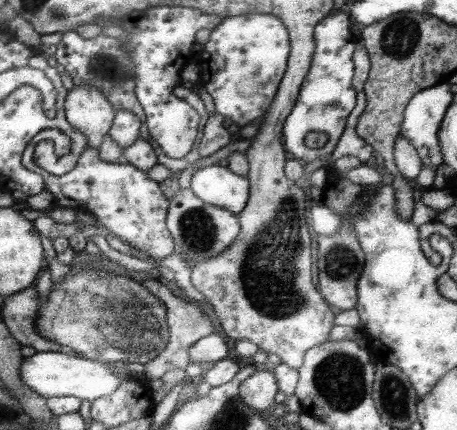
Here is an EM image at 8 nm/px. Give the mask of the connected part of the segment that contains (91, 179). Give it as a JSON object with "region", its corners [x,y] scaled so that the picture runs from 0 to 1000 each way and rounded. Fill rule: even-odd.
{"region":[[[125,300],[90,305],[48,360],[48,379],[98,419],[101,444],[116,456],[118,470],[133,484],[160,484],[204,495],[230,530],[247,547],[295,579],[317,584],[333,602],[361,602],[385,584],[385,563],[368,535],[368,493],[374,470],[357,456],[350,426],[322,409],[291,381],[239,379],[221,370],[219,351],[195,340],[171,367],[166,386],[136,409],[116,407],[77,379],[79,330],[112,326],[120,335],[120,356],[131,372],[155,351],[155,321]]]}

